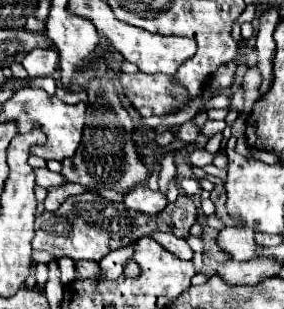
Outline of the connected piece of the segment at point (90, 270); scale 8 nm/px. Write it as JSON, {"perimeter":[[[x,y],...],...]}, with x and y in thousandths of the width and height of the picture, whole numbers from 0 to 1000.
{"perimeter":[[[271,848],[271,880],[278,880],[278,900],[299,900],[299,893],[349,893],[356,874],[349,874],[349,854],[342,848]]]}

